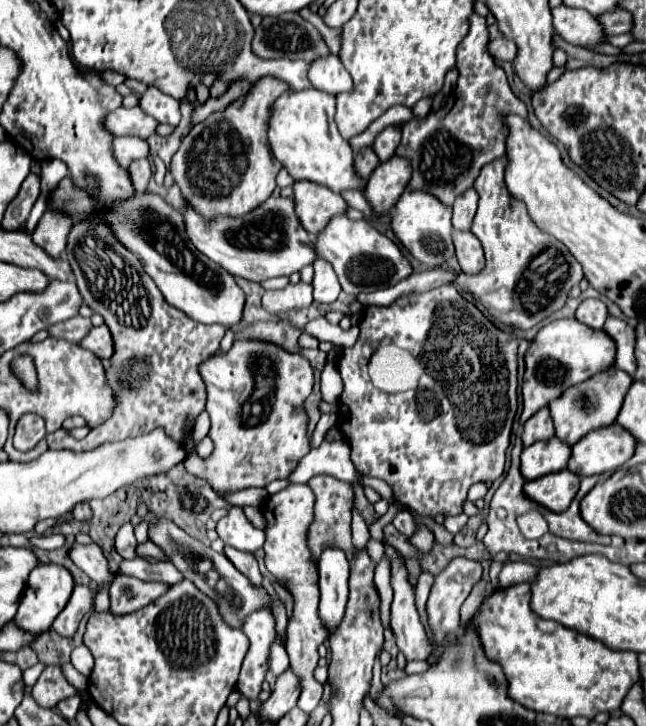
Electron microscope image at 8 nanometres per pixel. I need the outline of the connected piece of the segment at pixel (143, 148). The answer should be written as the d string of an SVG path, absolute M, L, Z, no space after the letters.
M123 136L123 138L115 138L113 146L111 146L113 158L121 168L127 168L131 162L139 160L139 158L147 158L149 156L149 146L145 140L139 140L137 136Z

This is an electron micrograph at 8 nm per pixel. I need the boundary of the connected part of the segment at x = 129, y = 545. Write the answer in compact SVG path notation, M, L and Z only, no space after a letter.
M125 524L125 526L117 532L117 540L115 540L117 552L119 552L123 558L136 558L135 548L137 544L134 536L134 527L131 526L131 524Z

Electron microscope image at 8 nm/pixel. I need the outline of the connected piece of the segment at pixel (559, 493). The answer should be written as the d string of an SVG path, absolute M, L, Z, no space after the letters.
M561 470L525 482L523 490L531 500L543 504L545 508L551 508L553 512L565 512L579 490L579 482L581 478L577 474Z

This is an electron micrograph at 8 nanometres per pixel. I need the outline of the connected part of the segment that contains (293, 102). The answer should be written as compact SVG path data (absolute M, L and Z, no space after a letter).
M305 88L299 92L293 92L293 90L283 92L271 106L271 116L269 116L269 126L267 126L267 138L269 138L271 152L283 164L283 168L293 176L293 180L317 182L321 186L331 188L333 192L353 190L353 188L363 190L365 180L359 180L359 176L351 172L353 150L349 148L349 142L341 138L333 116L335 116L335 98L331 94L323 94L315 88Z

